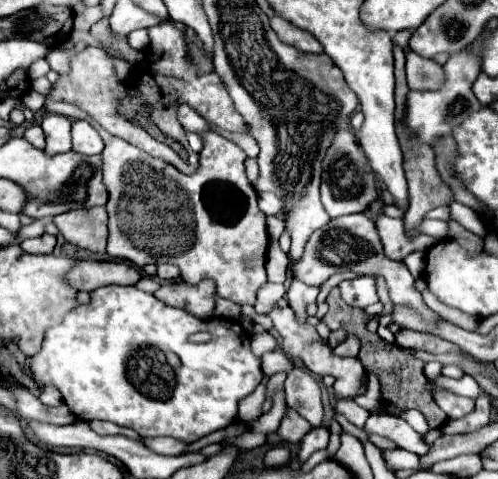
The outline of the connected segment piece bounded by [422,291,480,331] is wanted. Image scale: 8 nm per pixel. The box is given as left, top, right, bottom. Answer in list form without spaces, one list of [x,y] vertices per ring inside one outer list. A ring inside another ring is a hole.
[[[426,291],[422,297],[424,297],[424,303],[426,303],[434,313],[438,313],[442,319],[446,319],[446,321],[450,321],[450,323],[454,323],[454,325],[458,325],[458,327],[462,327],[462,329],[470,329],[470,331],[476,331],[476,329],[478,329],[478,325],[480,325],[480,319],[478,319],[478,317],[472,317],[472,315],[466,315],[466,313],[462,313],[462,311],[458,311],[458,309],[446,307],[446,305],[440,303],[430,291]]]

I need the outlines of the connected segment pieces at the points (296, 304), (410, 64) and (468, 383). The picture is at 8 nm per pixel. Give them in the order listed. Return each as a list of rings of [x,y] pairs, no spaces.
[[[292,281],[290,289],[288,289],[288,301],[290,301],[290,307],[294,309],[296,313],[296,321],[298,323],[306,323],[306,307],[310,303],[316,303],[316,297],[318,297],[318,287],[306,287],[304,283],[298,283],[298,281]]]
[[[414,51],[406,53],[406,77],[408,77],[408,87],[412,91],[430,91],[430,89],[440,89],[444,85],[444,73],[442,65],[424,59]]]
[[[440,375],[440,377],[434,379],[434,383],[436,383],[438,387],[442,387],[442,389],[450,391],[450,393],[464,395],[464,397],[470,397],[470,399],[476,399],[476,397],[482,393],[480,385],[474,383],[474,379],[472,379],[470,375],[464,375],[462,379],[448,379],[448,377]]]

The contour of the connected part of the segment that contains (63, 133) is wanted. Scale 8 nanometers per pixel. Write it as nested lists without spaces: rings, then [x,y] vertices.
[[[46,113],[42,119],[42,129],[46,131],[46,153],[54,155],[54,153],[62,153],[62,151],[70,151],[72,149],[72,119],[64,117],[64,115],[56,115],[56,113]]]

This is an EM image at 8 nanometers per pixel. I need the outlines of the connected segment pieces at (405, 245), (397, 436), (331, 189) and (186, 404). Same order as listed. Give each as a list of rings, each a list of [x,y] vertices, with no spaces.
[[[380,215],[378,217],[376,229],[378,229],[378,235],[380,235],[382,245],[384,245],[384,255],[388,259],[394,259],[394,261],[404,259],[412,251],[426,251],[426,249],[430,249],[436,243],[428,235],[422,235],[422,237],[412,239],[412,241],[406,239],[404,227],[402,227],[402,219],[392,219],[388,215]]]
[[[370,415],[364,430],[366,433],[388,437],[398,447],[408,449],[408,451],[412,451],[416,455],[426,455],[428,445],[424,443],[422,435],[416,433],[406,421],[402,421],[398,417],[392,417],[392,415]]]
[[[348,129],[338,131],[330,151],[326,153],[324,173],[322,173],[322,189],[320,191],[322,191],[322,203],[324,203],[330,217],[362,213],[378,197],[376,175],[374,175],[366,155],[364,155],[364,151],[360,149],[356,137]]]
[[[106,285],[100,287],[96,291],[90,293],[90,301],[84,305],[76,305],[72,311],[68,311],[64,315],[64,321],[56,327],[50,327],[44,335],[44,343],[42,349],[32,357],[30,363],[32,375],[36,381],[40,381],[42,385],[54,385],[60,393],[64,403],[70,407],[70,411],[82,419],[82,421],[92,421],[92,419],[104,419],[104,421],[112,421],[116,425],[122,427],[130,427],[134,431],[138,431],[142,437],[160,437],[160,435],[170,435],[174,439],[192,443],[198,441],[200,437],[218,431],[222,427],[228,427],[236,415],[238,415],[238,401],[244,399],[246,395],[250,395],[258,383],[262,381],[262,367],[260,367],[260,359],[252,355],[250,351],[250,335],[248,331],[232,319],[198,319],[190,313],[186,313],[184,309],[174,309],[168,307],[166,303],[162,303],[160,299],[156,299],[152,293],[144,293],[136,287],[124,287],[124,285]]]

